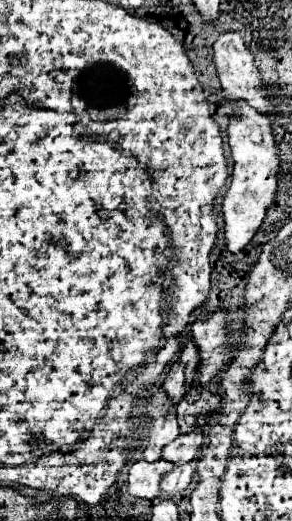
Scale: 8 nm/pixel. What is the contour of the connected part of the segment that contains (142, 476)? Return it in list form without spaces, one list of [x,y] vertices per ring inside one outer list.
[[[137,461],[129,469],[127,491],[133,497],[153,501],[153,499],[157,499],[161,495],[159,493],[159,481],[169,471],[173,471],[173,463],[165,463],[165,461],[155,461],[155,463]]]

